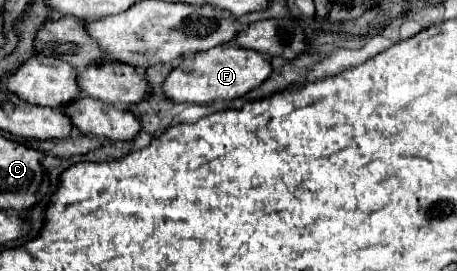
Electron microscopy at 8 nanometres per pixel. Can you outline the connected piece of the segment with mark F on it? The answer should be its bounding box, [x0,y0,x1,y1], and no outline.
[164,44,272,104]

